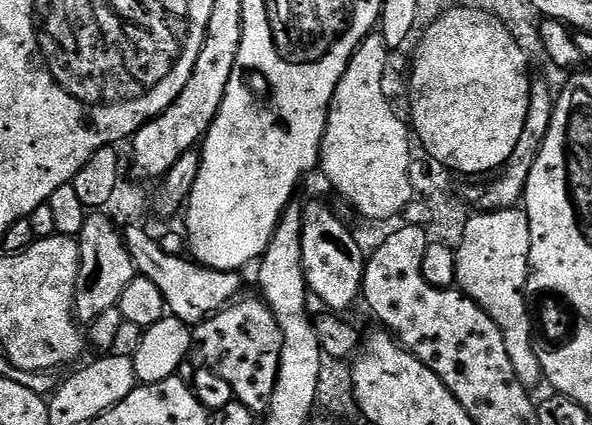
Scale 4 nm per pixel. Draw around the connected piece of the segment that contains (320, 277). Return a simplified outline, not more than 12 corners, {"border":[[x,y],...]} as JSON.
{"border":[[314,200],[302,209],[306,286],[335,313],[359,299],[364,252]]}

